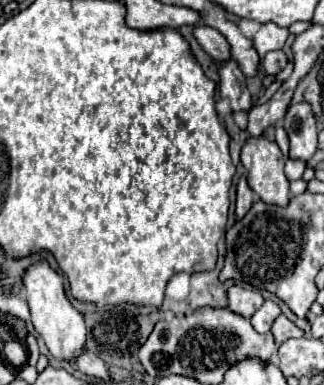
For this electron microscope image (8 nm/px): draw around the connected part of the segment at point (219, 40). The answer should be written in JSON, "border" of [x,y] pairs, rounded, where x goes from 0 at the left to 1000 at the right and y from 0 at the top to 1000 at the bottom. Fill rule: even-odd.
{"border":[[[636,65],[599,70],[599,91],[605,91],[605,101],[617,106],[617,117],[636,127],[636,138],[642,138],[654,153],[667,153],[673,164],[691,164],[691,158],[716,153],[704,106],[698,106],[691,91],[673,86],[667,75],[636,70]]]}

